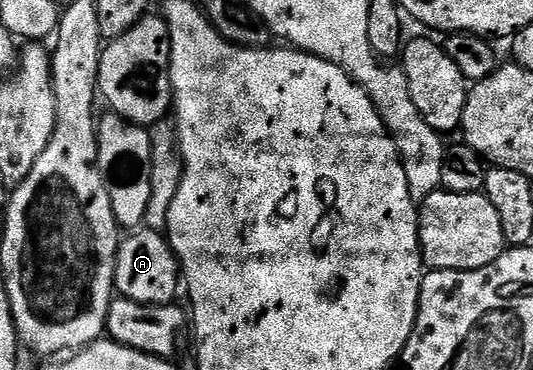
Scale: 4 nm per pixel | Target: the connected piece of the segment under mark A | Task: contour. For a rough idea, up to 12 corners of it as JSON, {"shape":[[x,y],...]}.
{"shape":[[159,231],[121,239],[114,288],[145,306],[180,294],[180,267]]}

